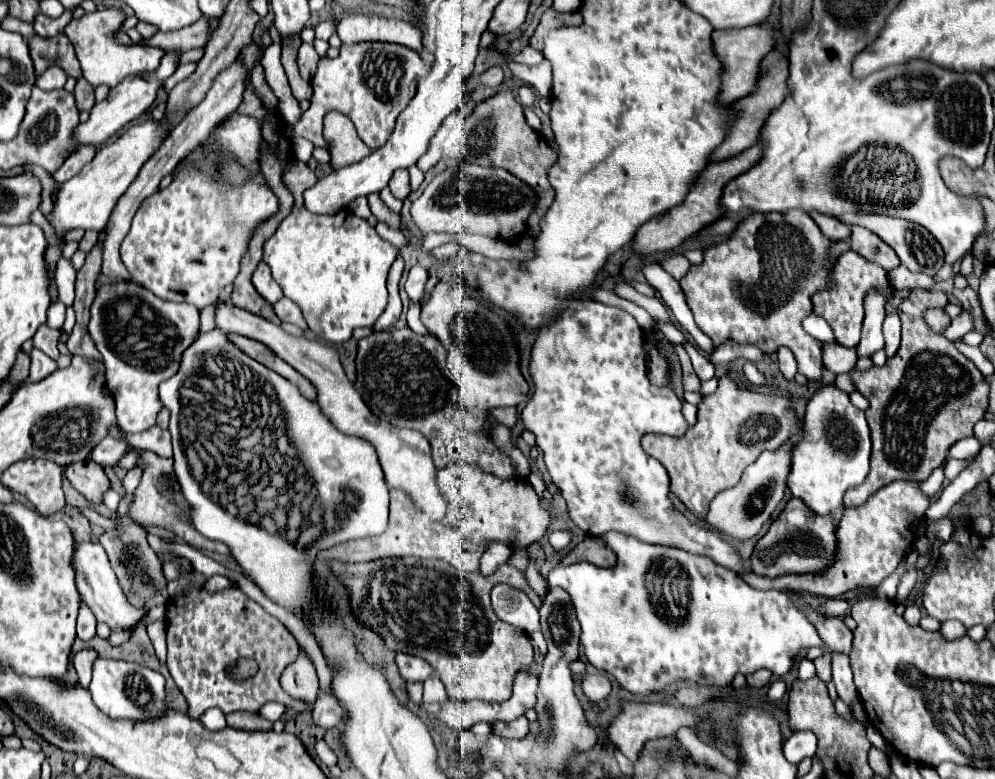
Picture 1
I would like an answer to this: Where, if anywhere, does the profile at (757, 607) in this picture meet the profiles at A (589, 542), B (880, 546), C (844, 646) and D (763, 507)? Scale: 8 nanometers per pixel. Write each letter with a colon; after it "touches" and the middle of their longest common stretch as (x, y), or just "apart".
A: touches (594, 563)
B: touches (760, 589)
C: touches (816, 629)
D: apart

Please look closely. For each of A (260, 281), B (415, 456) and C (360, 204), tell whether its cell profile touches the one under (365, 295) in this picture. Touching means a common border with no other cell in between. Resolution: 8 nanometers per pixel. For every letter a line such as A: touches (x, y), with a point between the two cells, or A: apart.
A: touches (273, 277)
B: touches (326, 342)
C: touches (356, 215)

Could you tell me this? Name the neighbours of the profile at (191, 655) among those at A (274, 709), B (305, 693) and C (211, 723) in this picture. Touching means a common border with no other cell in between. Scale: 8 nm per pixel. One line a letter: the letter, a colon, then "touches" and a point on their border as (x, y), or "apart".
A: touches (273, 701)
B: touches (287, 692)
C: touches (212, 707)

